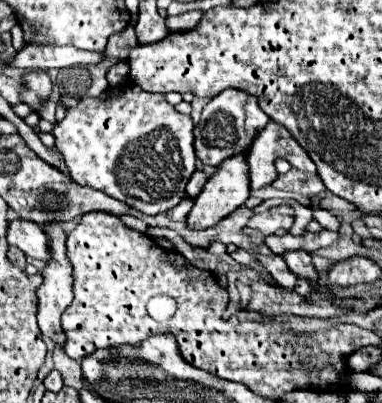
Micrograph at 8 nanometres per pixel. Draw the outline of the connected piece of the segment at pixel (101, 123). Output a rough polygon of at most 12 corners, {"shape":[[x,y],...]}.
{"shape":[[122,85],[52,135],[78,185],[142,215],[182,201],[190,115]]}

